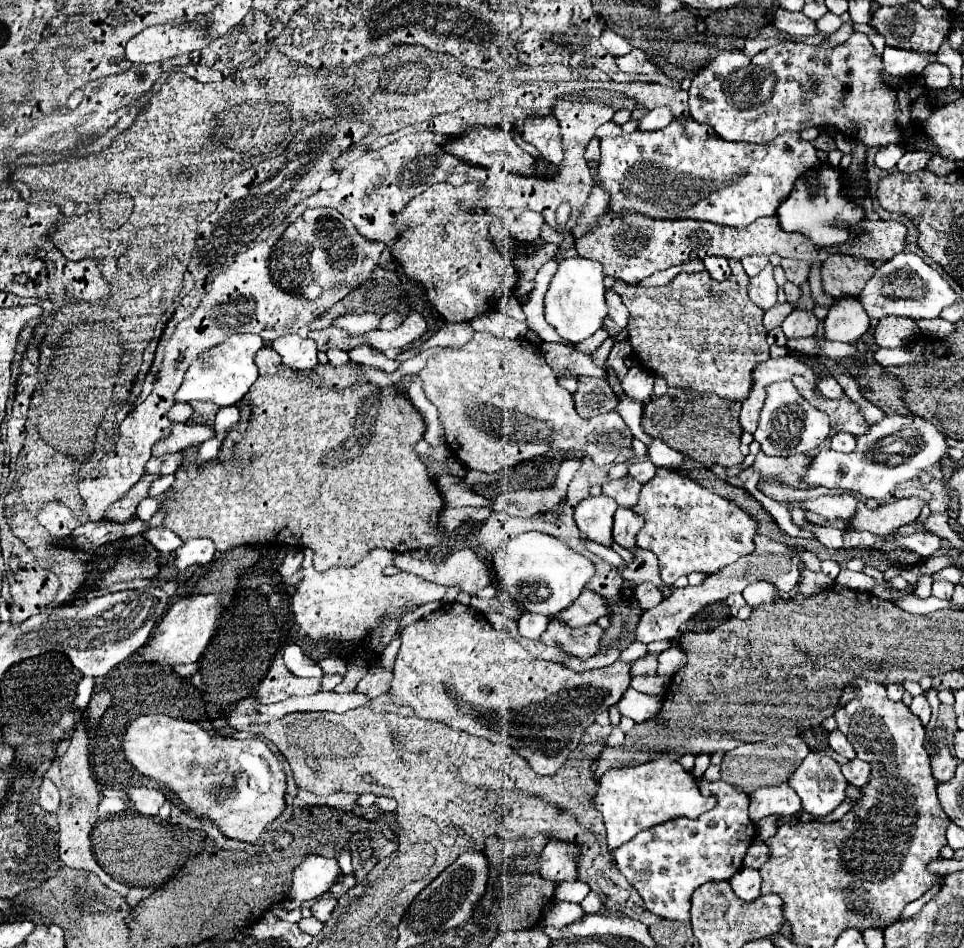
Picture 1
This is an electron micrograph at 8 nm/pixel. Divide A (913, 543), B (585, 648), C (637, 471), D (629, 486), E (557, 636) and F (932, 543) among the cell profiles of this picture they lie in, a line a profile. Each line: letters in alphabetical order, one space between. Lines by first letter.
A F
B E
C
D

